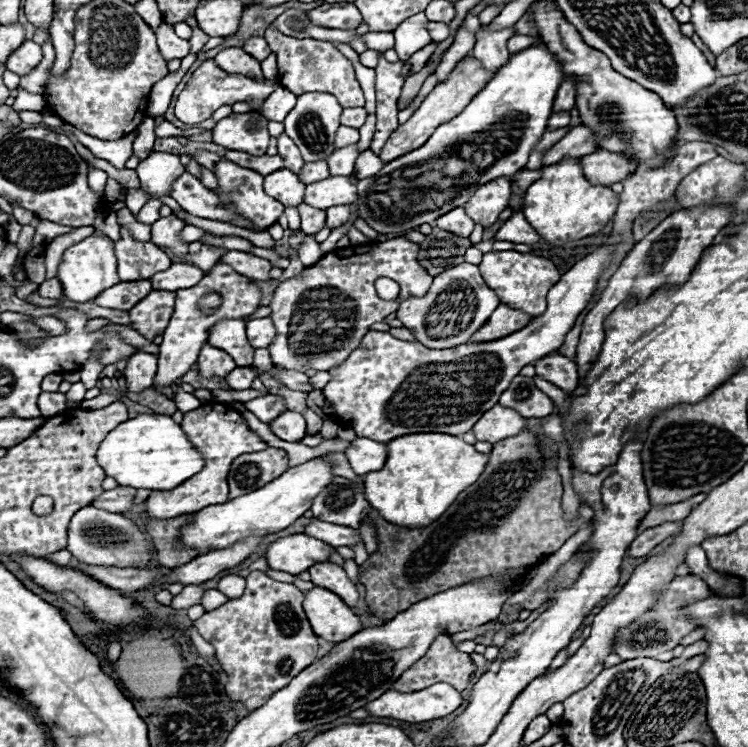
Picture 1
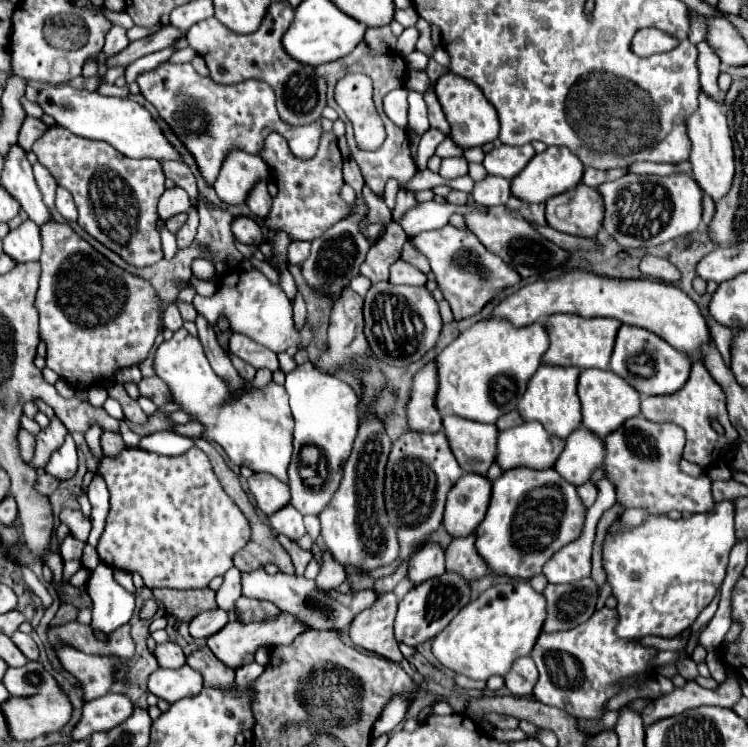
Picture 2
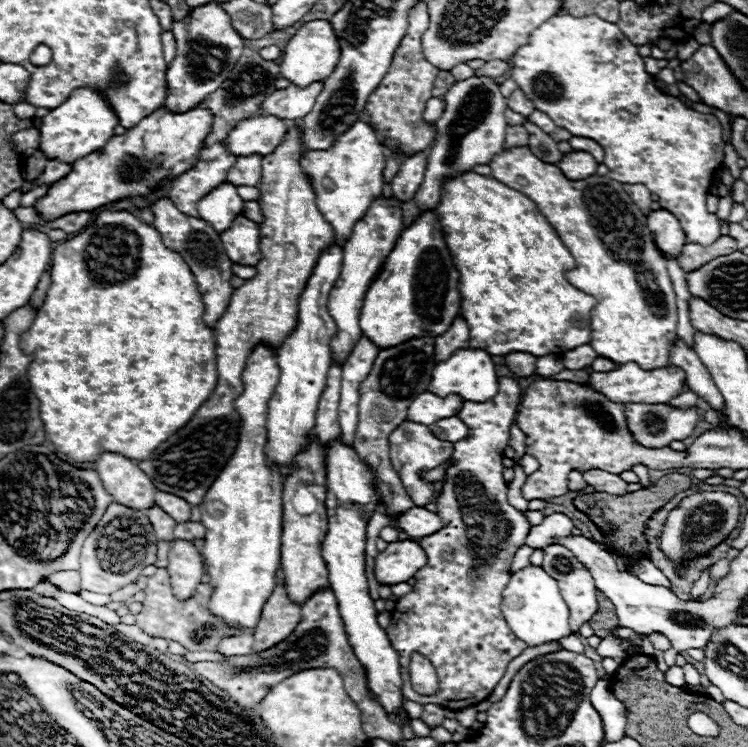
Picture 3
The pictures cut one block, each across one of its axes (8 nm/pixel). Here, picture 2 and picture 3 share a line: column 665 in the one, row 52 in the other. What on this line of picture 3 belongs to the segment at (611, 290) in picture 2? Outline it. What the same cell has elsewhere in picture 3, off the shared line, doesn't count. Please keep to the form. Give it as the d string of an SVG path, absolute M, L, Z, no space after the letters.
M312 20L298 28L298 32L288 40L286 48L282 50L282 62L280 62L280 76L286 78L290 84L298 88L306 88L312 82L326 80L340 58L340 46L338 38L330 26L328 20Z

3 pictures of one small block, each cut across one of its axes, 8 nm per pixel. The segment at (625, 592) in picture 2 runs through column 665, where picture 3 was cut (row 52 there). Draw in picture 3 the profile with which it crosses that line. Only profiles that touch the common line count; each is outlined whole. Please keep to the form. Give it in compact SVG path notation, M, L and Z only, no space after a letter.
M552 16L548 18L542 26L536 28L536 32L532 32L530 36L530 42L526 46L522 46L516 54L514 54L514 68L512 68L512 74L510 78L516 82L516 86L524 92L524 96L528 100L532 100L534 108L552 116L552 122L568 132L572 132L572 136L584 136L584 138L592 138L596 140L604 152L606 152L606 160L604 164L610 168L608 176L612 180L618 180L622 184L644 184L652 194L656 194L662 204L664 210L672 212L678 220L680 220L680 226L686 234L686 240L688 242L698 242L698 244L712 244L720 238L720 220L716 214L710 214L706 210L706 196L708 196L708 190L710 190L710 182L712 182L712 174L720 168L722 160L724 160L724 142L722 142L722 126L718 122L718 118L714 114L700 114L692 108L688 108L684 102L680 102L678 98L674 96L668 96L664 92L660 92L656 86L654 86L654 78L644 70L644 62L642 62L642 56L636 52L636 46L622 34L622 30L612 24L612 22L606 22L598 16L584 16L584 18L574 18L574 16Z

